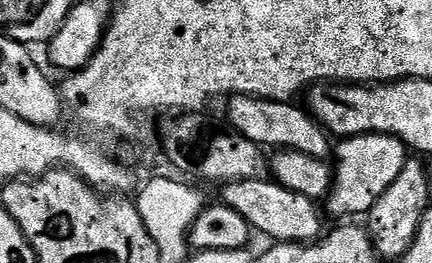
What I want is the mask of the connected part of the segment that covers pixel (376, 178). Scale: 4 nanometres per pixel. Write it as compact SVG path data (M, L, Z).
M367 132L364 136L350 136L341 139L337 144L340 145L337 148L335 145L334 148L337 164L334 164L332 191L326 197L328 212L332 216L367 217L369 210L374 206L374 202L378 202L378 198L382 198L382 194L386 194L390 182L394 182L394 178L398 178L398 174L402 174L402 166L406 166L406 162L410 159L410 149L398 138L377 132Z

